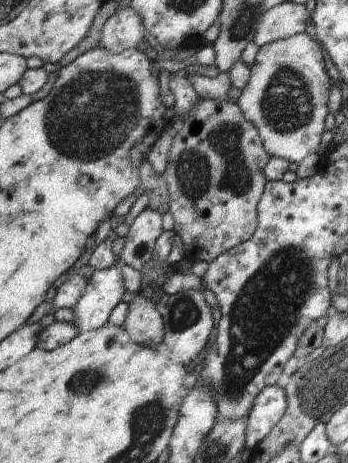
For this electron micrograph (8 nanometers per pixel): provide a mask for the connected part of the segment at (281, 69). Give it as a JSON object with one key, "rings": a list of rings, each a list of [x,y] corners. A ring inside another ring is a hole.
{"rings":[[[306,33],[259,47],[250,76],[235,103],[245,121],[255,126],[269,158],[299,163],[314,154],[325,131],[324,118],[331,80],[326,74],[318,45]]]}

